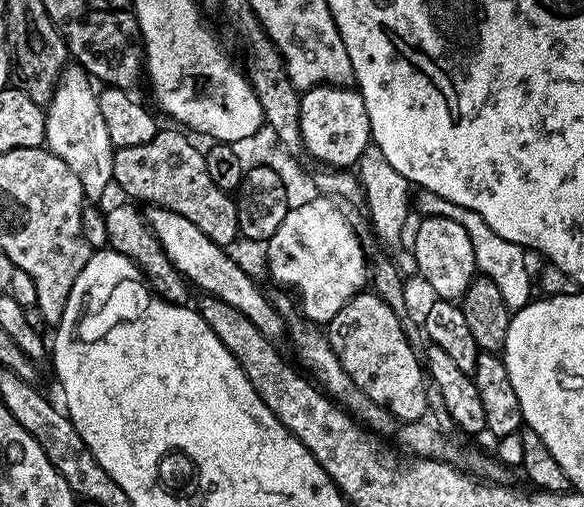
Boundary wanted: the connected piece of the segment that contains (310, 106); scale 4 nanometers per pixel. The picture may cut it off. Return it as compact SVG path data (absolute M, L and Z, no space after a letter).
M319 84L301 95L300 129L304 152L312 155L317 165L329 168L348 170L359 165L372 138L366 102L355 87L338 84Z

